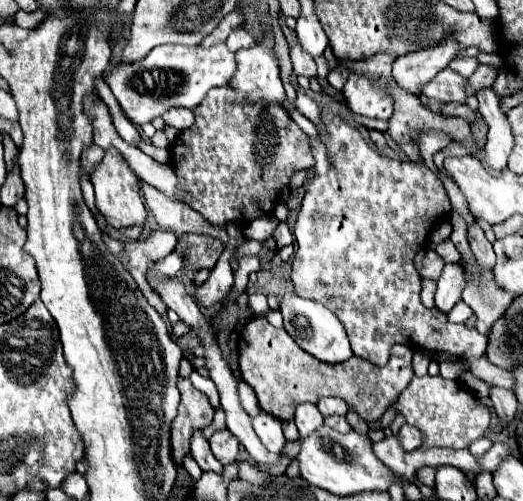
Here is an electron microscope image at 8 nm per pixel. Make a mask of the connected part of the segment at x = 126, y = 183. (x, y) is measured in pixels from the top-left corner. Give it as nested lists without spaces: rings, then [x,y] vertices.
[[[107,150],[101,164],[97,164],[93,168],[91,174],[91,184],[95,186],[95,202],[97,208],[109,218],[109,222],[113,222],[113,226],[117,228],[129,228],[133,224],[143,224],[145,222],[145,202],[139,190],[139,178],[137,174],[133,174],[131,166],[121,158],[121,152],[117,150]]]

